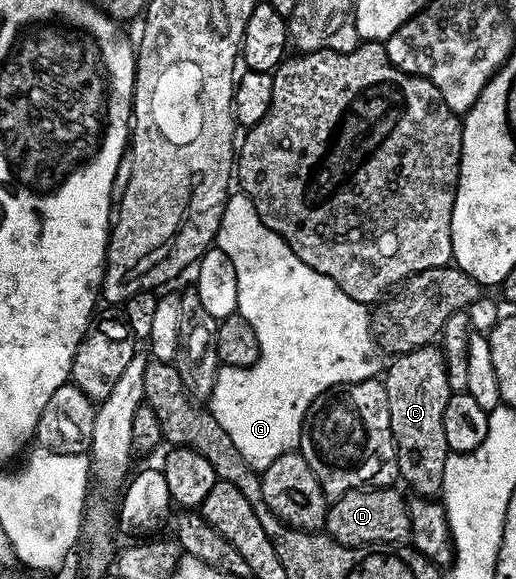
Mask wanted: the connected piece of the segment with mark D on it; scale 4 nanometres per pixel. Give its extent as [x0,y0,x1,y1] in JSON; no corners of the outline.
[324,486,411,547]

